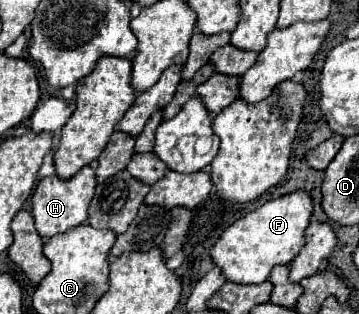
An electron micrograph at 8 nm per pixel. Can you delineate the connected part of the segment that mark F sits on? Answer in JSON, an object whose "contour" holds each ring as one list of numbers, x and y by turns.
{"contour":[[296,190,292,194,274,198,250,212,248,216,236,220,226,234,214,244,212,260,222,268,230,282,240,284,260,284,270,276,270,270,278,264,290,264,294,256,302,250,306,238,306,228,314,212,312,196,306,190]]}

